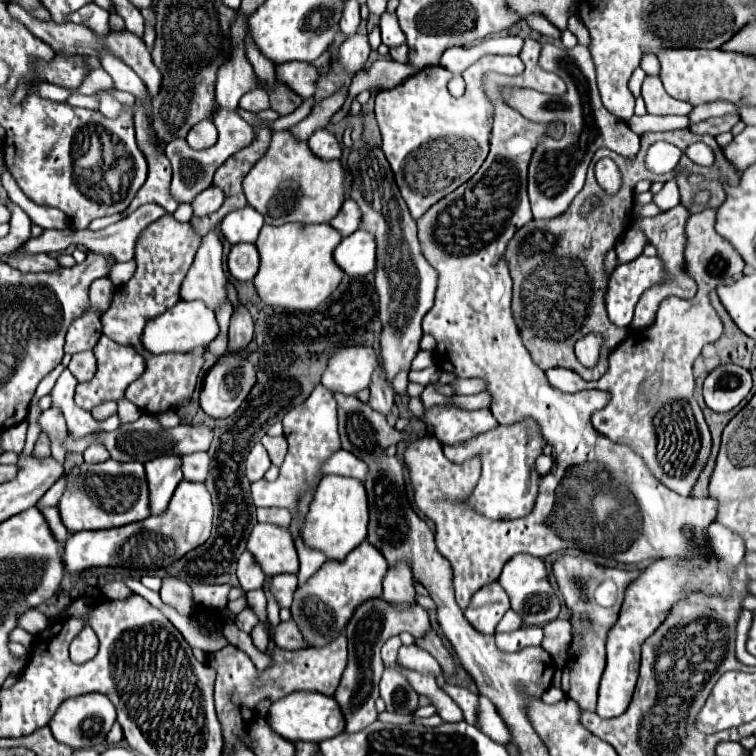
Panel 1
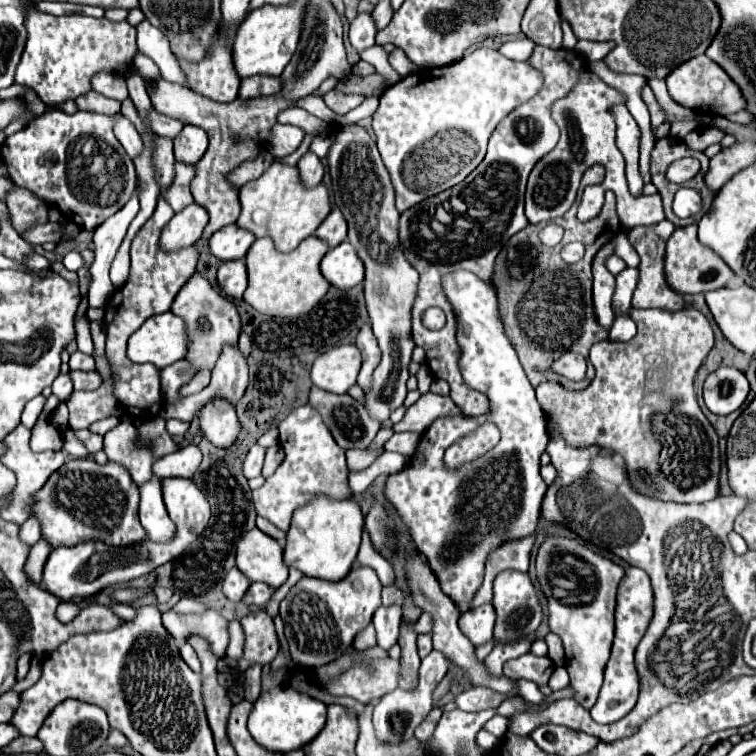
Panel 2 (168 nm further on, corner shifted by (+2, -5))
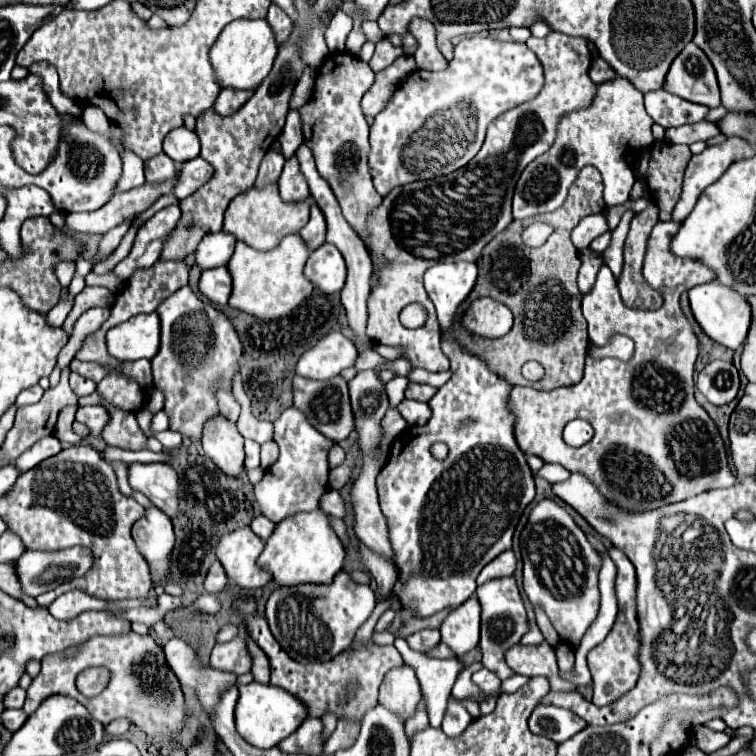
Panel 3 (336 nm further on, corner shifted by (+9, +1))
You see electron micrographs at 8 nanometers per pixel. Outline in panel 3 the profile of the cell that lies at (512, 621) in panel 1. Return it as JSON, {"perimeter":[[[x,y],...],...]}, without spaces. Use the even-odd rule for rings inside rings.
{"perimeter":[[[422,700],[416,708],[416,714],[412,718],[406,720],[406,734],[408,738],[412,738],[412,732],[426,728],[428,726],[428,712],[426,712],[426,700]]]}

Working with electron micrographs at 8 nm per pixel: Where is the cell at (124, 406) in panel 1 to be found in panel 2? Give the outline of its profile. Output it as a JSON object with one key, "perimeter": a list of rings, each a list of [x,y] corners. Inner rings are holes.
{"perimeter":[[[121,420],[111,432],[103,436],[103,452],[111,462],[121,464],[137,486],[143,486],[151,478],[153,454],[151,448],[141,446],[137,428],[131,420]]]}

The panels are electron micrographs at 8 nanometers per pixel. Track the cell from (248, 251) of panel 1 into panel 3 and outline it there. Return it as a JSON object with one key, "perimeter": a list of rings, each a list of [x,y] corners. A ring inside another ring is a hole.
{"perimeter":[[[218,266],[216,270],[204,270],[200,278],[200,292],[216,304],[226,304],[232,292],[232,276],[226,266]]]}

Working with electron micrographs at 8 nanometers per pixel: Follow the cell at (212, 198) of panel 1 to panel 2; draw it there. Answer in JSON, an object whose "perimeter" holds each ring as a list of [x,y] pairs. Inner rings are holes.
{"perimeter":[[[191,204],[179,214],[175,214],[169,224],[161,230],[159,248],[163,252],[177,252],[179,248],[193,246],[207,224],[207,210],[199,204]]]}

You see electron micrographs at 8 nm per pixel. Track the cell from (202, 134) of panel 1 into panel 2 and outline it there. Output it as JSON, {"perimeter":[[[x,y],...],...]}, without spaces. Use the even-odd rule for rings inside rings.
{"perimeter":[[[183,126],[179,136],[173,140],[173,152],[175,160],[183,164],[197,164],[197,160],[203,158],[207,150],[207,134],[197,126]]]}

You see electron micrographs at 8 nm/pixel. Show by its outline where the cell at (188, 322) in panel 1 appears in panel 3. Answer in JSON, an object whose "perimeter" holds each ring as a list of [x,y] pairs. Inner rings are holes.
{"perimeter":[[[138,314],[132,320],[110,328],[106,334],[106,344],[108,352],[122,362],[132,362],[140,358],[152,360],[160,348],[158,314]]]}

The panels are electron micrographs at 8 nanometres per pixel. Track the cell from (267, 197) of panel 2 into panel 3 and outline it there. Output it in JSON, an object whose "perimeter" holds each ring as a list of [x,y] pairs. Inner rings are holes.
{"perimeter":[[[270,182],[262,188],[252,186],[246,194],[236,196],[224,216],[224,230],[234,234],[238,240],[248,242],[248,246],[256,250],[272,250],[280,244],[280,240],[292,232],[298,232],[310,218],[310,206],[314,198],[308,196],[300,202],[284,202],[278,192],[278,182]]]}

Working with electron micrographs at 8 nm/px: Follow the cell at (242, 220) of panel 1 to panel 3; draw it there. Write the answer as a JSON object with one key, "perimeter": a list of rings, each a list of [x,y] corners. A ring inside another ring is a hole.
{"perimeter":[[[224,230],[216,234],[208,234],[200,240],[196,248],[196,262],[204,270],[228,264],[228,260],[234,254],[234,246],[236,246],[236,236]]]}

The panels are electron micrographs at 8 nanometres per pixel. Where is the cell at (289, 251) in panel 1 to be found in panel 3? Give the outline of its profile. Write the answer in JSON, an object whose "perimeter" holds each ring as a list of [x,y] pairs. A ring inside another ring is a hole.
{"perimeter":[[[298,234],[286,236],[274,250],[270,252],[258,252],[246,242],[238,242],[236,250],[228,262],[228,270],[232,274],[232,296],[230,306],[238,310],[246,310],[252,316],[274,320],[280,316],[286,316],[290,310],[294,310],[304,298],[312,294],[312,284],[304,276],[304,264],[310,256],[308,246]]]}

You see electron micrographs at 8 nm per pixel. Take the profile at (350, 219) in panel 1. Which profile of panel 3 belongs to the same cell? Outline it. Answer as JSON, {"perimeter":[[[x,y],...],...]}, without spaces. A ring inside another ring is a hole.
{"perimeter":[[[314,204],[312,206],[312,214],[310,214],[310,222],[298,232],[302,236],[302,240],[308,244],[310,250],[316,250],[318,246],[322,246],[326,242],[326,218],[322,214],[322,210]]]}

